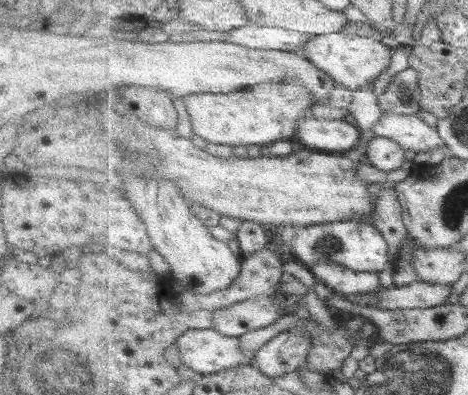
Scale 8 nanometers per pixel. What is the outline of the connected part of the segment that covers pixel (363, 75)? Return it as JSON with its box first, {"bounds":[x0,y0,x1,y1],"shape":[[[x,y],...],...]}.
{"bounds":[301,32,395,92],"shape":[[[341,32],[313,36],[305,44],[301,53],[311,59],[317,67],[325,69],[325,72],[328,72],[338,82],[339,86],[346,87],[354,92],[363,86],[367,86],[369,82],[377,80],[385,70],[391,68],[395,47],[389,47],[388,42],[375,40],[362,33],[352,35]]]}

